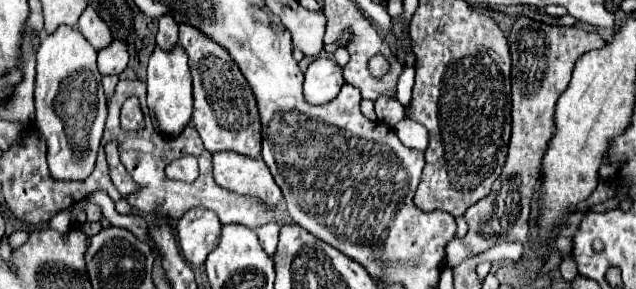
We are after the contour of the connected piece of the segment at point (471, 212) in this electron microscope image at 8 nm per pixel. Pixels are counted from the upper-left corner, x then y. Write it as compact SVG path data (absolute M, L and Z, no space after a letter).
M518 16L510 28L508 44L512 56L512 136L508 144L506 164L498 182L494 182L490 196L478 200L478 204L466 210L464 218L468 222L468 234L448 244L446 258L452 266L460 264L468 256L486 252L496 244L526 240L530 198L540 176L540 158L554 134L552 116L556 100L570 82L574 62L584 52L602 48L604 40L598 34L586 32L576 26L552 26L528 16Z

